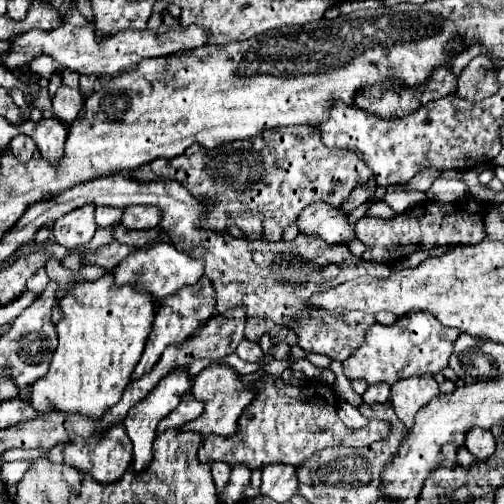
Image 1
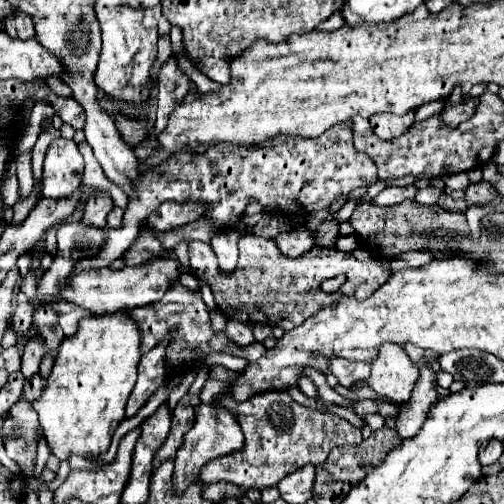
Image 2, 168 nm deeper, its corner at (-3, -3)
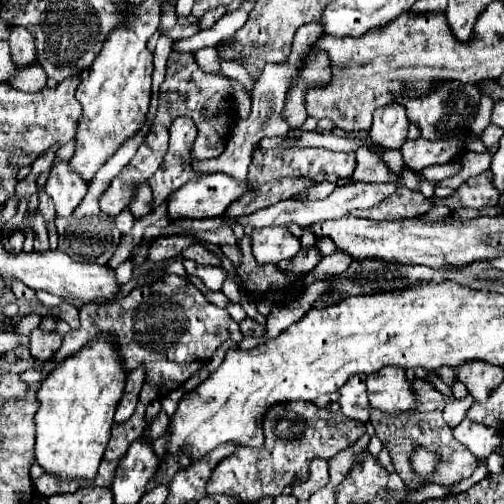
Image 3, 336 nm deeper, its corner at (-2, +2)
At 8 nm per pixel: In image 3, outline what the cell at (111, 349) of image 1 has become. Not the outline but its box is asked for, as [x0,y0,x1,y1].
[36,334,126,480]

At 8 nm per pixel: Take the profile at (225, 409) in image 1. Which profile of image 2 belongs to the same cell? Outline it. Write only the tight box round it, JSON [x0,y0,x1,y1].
[173,405,243,495]

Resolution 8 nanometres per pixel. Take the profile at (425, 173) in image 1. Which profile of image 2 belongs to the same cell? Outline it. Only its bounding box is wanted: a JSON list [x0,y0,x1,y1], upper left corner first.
[371,185,417,207]

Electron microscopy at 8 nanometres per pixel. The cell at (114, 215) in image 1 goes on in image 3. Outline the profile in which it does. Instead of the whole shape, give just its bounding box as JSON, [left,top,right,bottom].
[114,210,134,234]

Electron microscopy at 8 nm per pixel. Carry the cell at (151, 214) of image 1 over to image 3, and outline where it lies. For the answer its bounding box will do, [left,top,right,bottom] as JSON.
[166,174,248,222]

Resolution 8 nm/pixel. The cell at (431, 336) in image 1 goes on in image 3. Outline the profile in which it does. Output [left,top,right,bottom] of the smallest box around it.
[368,366,414,414]

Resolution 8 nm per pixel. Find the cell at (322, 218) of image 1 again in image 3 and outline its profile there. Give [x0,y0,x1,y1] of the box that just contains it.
[252,226,300,264]

